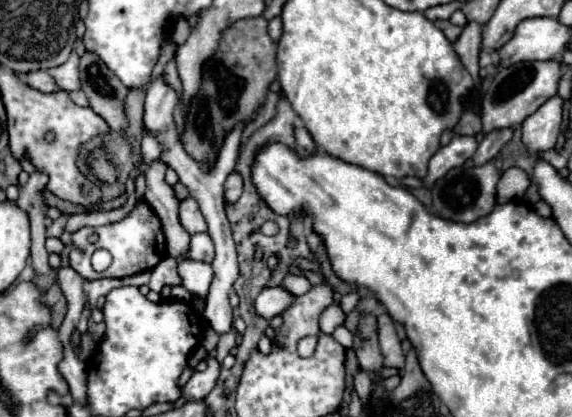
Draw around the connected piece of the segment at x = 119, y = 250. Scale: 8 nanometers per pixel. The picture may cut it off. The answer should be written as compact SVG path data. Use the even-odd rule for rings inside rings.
M137 200L133 210L119 222L105 224L105 226L83 226L81 230L71 234L71 268L77 270L83 278L125 278L139 272L153 270L165 256L165 236L161 230L161 220L155 210L145 202ZM97 248L105 248L113 256L113 264L105 272L95 272L91 268L91 254Z

